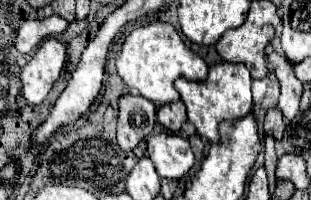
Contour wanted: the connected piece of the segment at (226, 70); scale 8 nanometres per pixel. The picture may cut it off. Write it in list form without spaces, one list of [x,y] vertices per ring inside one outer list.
[[[218,62],[210,66],[208,78],[202,82],[192,82],[186,78],[176,80],[176,90],[180,92],[182,102],[188,108],[188,120],[196,126],[198,134],[204,136],[208,142],[220,140],[218,124],[222,120],[238,120],[240,116],[248,114],[252,110],[252,92],[250,92],[250,72],[244,64],[232,64],[232,62]]]

